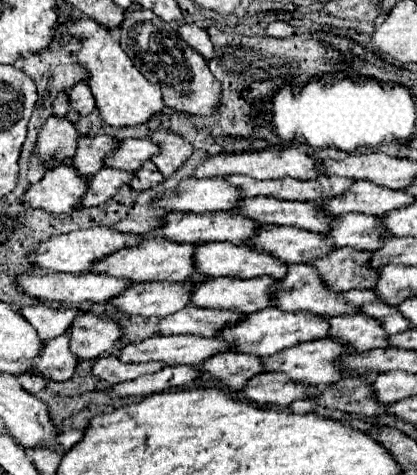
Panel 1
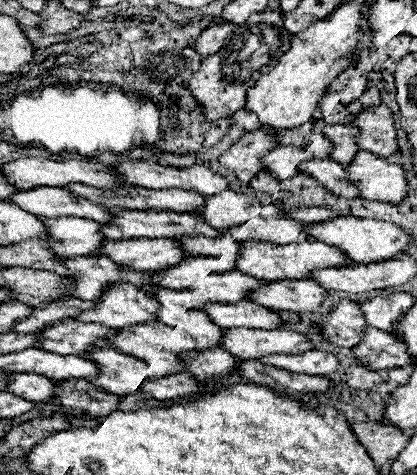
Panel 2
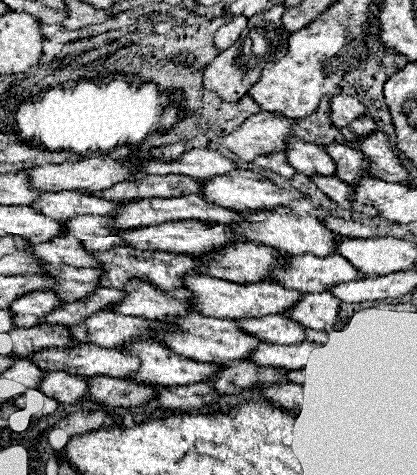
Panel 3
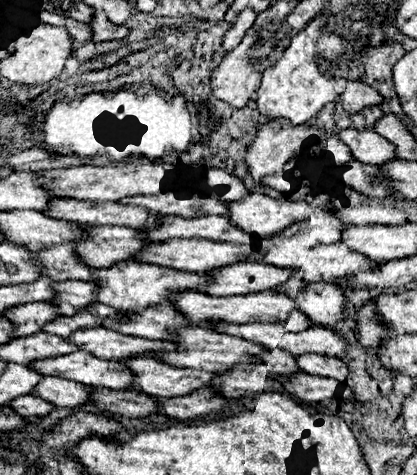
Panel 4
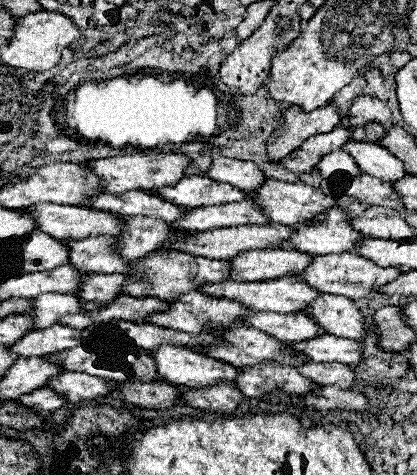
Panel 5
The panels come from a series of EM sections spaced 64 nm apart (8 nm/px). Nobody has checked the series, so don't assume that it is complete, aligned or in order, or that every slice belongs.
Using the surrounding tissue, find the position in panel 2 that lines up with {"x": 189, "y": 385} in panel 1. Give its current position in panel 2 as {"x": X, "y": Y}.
{"x": 231, "y": 378}

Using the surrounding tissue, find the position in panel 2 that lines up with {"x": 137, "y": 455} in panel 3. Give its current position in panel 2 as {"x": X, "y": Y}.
{"x": 142, "y": 446}

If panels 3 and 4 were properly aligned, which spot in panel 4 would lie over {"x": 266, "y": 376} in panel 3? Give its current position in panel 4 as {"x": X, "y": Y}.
{"x": 254, "y": 378}

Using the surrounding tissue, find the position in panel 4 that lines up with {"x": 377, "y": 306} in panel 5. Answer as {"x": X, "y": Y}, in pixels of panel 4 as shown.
{"x": 371, "y": 297}

